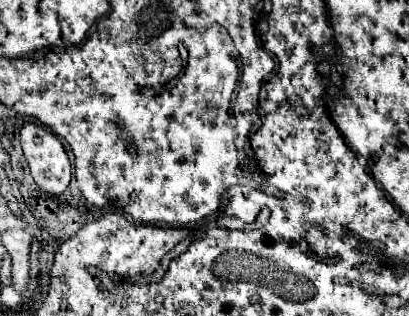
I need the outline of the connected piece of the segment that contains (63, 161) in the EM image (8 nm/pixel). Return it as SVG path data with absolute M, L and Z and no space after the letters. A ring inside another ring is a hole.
M27 123L21 129L21 147L35 183L49 195L61 195L71 181L71 163L61 141L49 129L35 123Z

